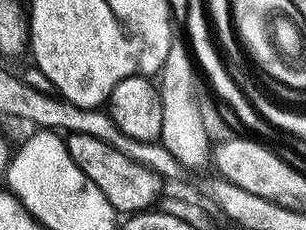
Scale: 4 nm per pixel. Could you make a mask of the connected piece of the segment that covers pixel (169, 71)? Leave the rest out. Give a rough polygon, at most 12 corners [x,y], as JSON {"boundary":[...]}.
{"boundary":[[191,58],[158,75],[159,141],[183,169],[209,161]]}

